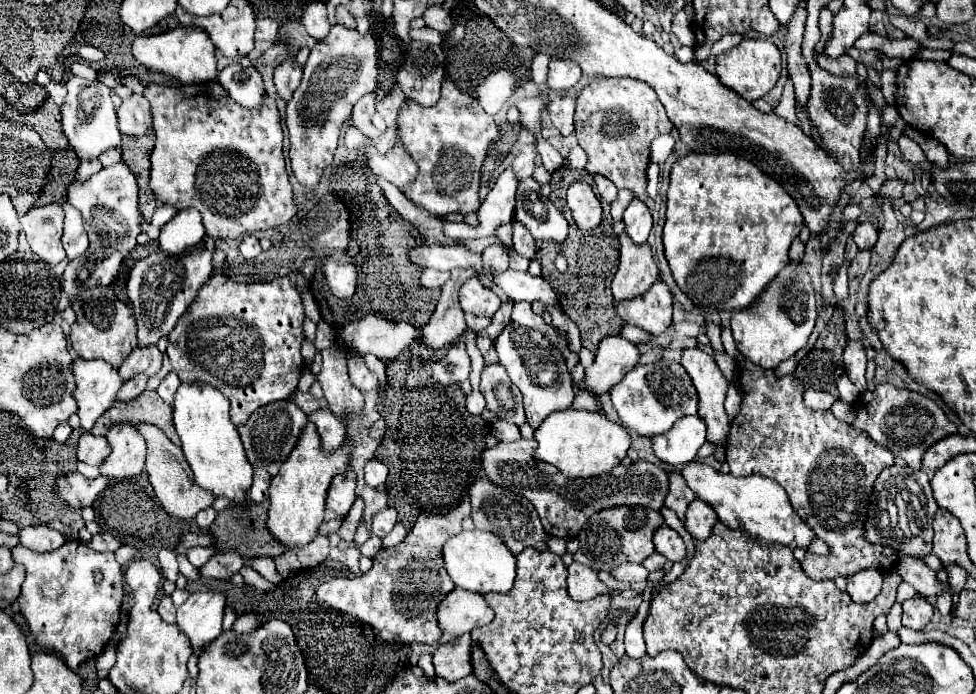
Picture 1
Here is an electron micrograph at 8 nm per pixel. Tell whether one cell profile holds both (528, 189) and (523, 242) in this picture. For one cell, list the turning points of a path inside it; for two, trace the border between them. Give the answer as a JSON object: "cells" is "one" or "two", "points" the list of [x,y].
{"cells":"two","points":[[513,220],[519,221],[522,225],[524,225],[524,227],[526,227],[526,229],[530,231],[535,241]]}

